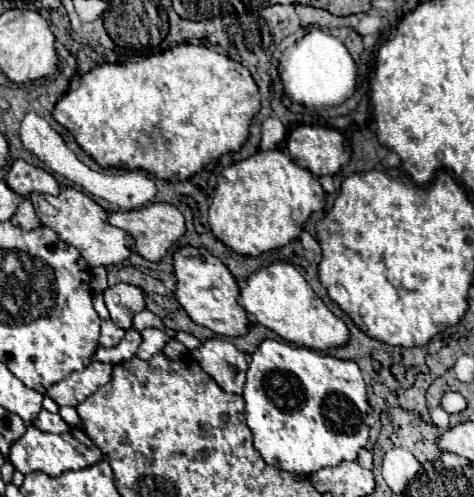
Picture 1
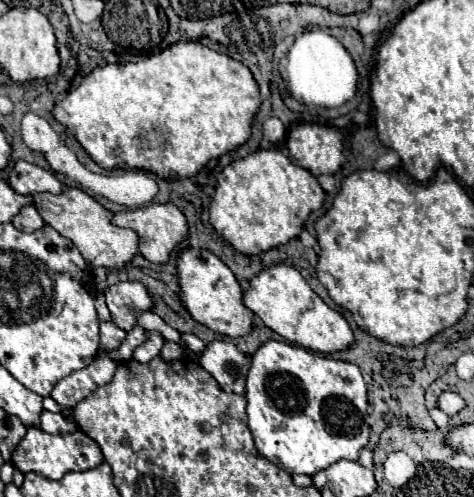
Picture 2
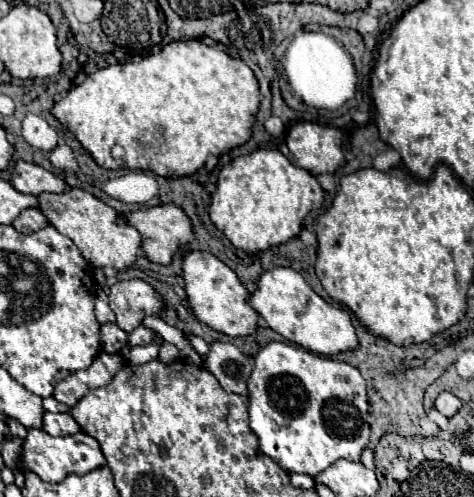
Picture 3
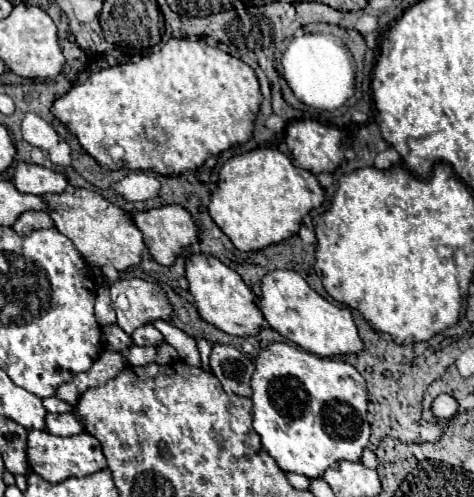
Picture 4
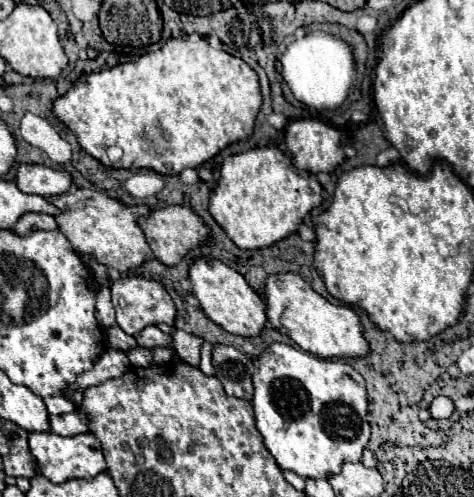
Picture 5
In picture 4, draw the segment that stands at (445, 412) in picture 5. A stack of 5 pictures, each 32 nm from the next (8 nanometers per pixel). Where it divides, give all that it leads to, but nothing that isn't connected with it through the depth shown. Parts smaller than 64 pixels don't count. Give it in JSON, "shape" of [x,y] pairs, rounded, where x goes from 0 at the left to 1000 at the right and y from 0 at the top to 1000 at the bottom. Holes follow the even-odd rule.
{"shape":[[[928,793],[928,797],[920,797],[920,805],[911,809],[911,833],[920,837],[920,841],[954,841],[958,833],[962,833],[962,825],[966,825],[966,813],[962,813],[962,805],[954,801],[954,797],[945,797],[945,793]]]}

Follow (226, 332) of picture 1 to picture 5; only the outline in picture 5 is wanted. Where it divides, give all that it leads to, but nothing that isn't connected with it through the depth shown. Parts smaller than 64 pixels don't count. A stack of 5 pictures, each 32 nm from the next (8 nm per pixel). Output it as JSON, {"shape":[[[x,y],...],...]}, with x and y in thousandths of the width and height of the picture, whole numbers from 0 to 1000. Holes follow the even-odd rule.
{"shape":[[[414,519],[401,539],[401,567],[409,575],[409,596],[422,604],[435,636],[468,656],[485,672],[502,676],[544,676],[561,656],[561,616],[536,579],[515,563],[511,551],[481,539],[464,523],[439,527],[435,519]]]}

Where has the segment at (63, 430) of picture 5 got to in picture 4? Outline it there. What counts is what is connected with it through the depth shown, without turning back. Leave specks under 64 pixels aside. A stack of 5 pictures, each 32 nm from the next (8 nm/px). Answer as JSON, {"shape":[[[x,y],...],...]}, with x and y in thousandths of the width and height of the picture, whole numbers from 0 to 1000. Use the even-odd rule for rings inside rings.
{"shape":[[[152,829],[148,833],[101,833],[97,837],[101,869],[118,877],[156,877],[177,869],[177,853],[169,841],[160,841]]]}

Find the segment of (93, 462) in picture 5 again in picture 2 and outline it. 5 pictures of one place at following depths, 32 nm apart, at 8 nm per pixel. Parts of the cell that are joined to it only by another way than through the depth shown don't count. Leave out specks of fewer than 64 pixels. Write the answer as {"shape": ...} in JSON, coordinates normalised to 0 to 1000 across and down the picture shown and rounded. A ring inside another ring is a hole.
{"shape":[[[59,861],[59,869],[55,869],[51,885],[42,889],[42,901],[34,901],[34,918],[30,918],[30,938],[42,950],[51,950],[51,954],[76,950],[101,966],[127,966],[139,950],[177,950],[177,946],[203,942],[215,930],[219,930],[219,918],[211,909],[211,897],[169,865],[152,869],[152,873],[135,873],[135,877],[110,877],[84,861]]]}

